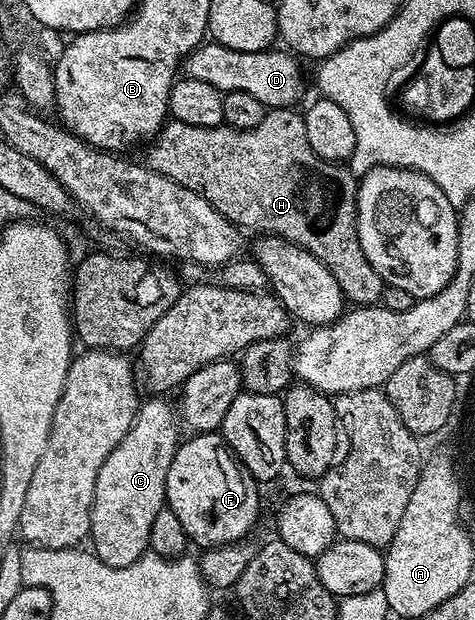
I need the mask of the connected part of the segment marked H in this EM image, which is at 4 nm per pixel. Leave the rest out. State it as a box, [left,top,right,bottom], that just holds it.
[145,107,385,306]

